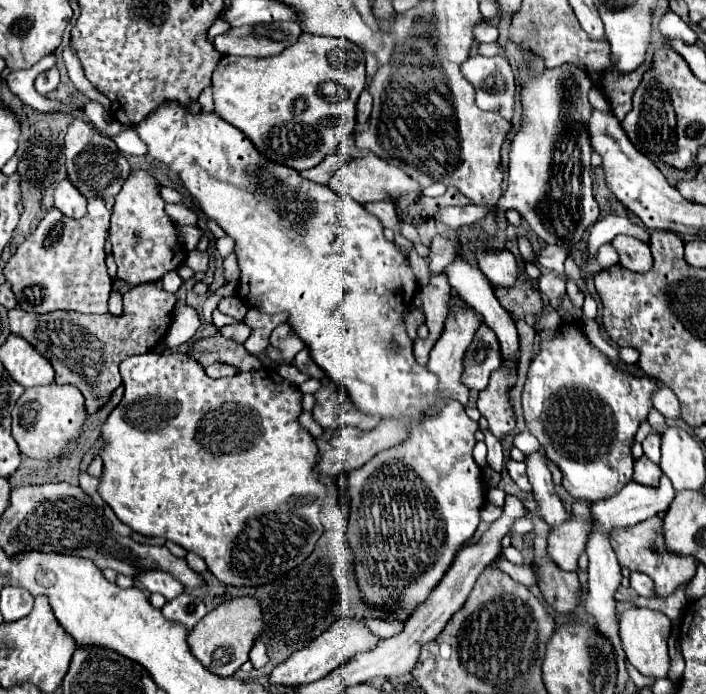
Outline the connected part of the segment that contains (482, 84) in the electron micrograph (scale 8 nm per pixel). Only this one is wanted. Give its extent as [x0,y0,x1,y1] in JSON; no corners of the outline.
[462,56,516,126]

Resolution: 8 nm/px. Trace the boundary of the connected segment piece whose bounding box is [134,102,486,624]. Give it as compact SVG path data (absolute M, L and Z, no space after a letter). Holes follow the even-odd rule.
M162 102L162 106L158 106L156 110L152 110L152 114L148 114L140 124L134 126L134 130L138 132L138 136L144 140L144 144L148 146L148 156L166 164L168 168L172 168L178 178L182 180L182 184L186 186L186 190L192 194L192 198L196 200L198 208L210 218L214 220L230 238L234 238L236 246L234 246L234 254L238 258L238 266L240 266L240 282L238 282L238 290L236 296L240 300L250 302L256 310L264 312L264 314L278 314L278 312L286 312L288 314L288 324L292 326L292 332L306 344L306 348L310 350L310 358L314 358L314 362L320 366L320 370L336 384L340 384L352 404L366 416L372 418L392 418L392 420L402 420L408 422L408 438L400 444L396 444L390 450L384 450L378 454L378 458L372 458L370 462L366 462L362 468L352 470L348 474L348 492L350 492L350 514L346 518L348 522L348 530L346 530L346 538L350 544L350 550L354 554L354 576L356 576L356 584L358 590L362 594L362 600L366 604L366 608L370 608L374 614L380 612L384 622L398 622L404 624L428 598L428 594L438 586L438 582L442 580L442 576L446 574L446 570L450 568L456 552L462 548L462 544L466 544L472 534L476 532L478 524L480 524L480 510L484 506L484 498L486 498L486 480L482 476L482 468L474 462L472 458L472 448L476 444L476 430L478 424L474 420L470 420L464 412L464 406L452 398L444 398L444 394L440 394L438 388L438 378L436 374L432 374L426 366L420 366L414 358L412 352L412 340L406 334L406 324L404 324L404 314L416 294L418 288L418 280L416 274L408 262L408 258L404 258L404 254L400 254L400 250L396 250L394 242L388 242L384 238L382 232L382 224L378 218L374 218L372 214L368 214L364 210L364 206L360 206L356 200L352 198L342 198L338 196L330 186L322 186L322 184L314 184L308 182L304 178L300 178L298 170L292 170L288 166L280 166L280 164L272 164L268 162L268 158L260 156L260 152L248 142L248 138L244 138L244 134L240 134L240 130L236 130L234 126L230 126L228 122L224 122L218 114L214 112L192 112L188 106L182 106L178 102ZM438 408L436 414L430 414L428 410ZM408 532L416 532L418 544L408 544Z

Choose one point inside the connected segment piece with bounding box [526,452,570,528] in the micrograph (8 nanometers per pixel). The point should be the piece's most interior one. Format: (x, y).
(552, 510)

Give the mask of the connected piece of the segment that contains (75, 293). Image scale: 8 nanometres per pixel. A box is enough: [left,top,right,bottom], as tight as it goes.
[4,198,112,314]

